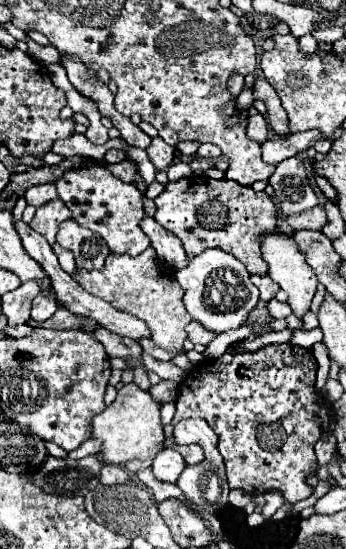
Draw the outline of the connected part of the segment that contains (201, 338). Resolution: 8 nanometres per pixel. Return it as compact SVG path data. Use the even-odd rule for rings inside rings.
M193 320L185 330L187 330L189 340L193 340L193 344L203 344L203 346L207 346L207 344L215 338L215 332L203 328L203 326L201 326L199 322L195 322L195 320Z

